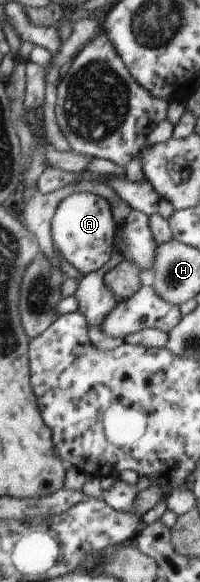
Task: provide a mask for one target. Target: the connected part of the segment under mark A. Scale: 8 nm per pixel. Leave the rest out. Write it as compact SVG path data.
M75 193L62 200L55 211L51 234L54 247L81 274L103 269L112 259L116 225L111 204L93 193Z

